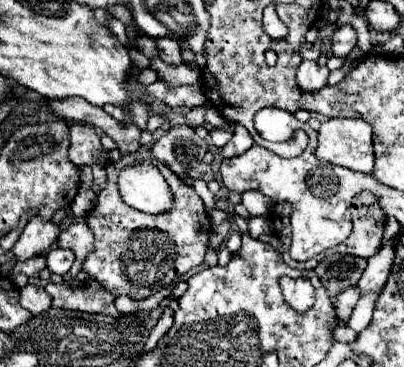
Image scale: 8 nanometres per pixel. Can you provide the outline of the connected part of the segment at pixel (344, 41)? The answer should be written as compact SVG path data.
M343 25L333 33L333 55L345 59L349 51L357 45L357 35L351 25Z

